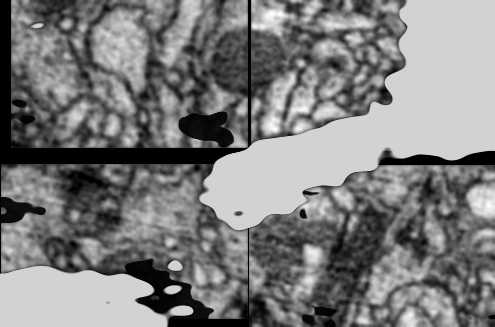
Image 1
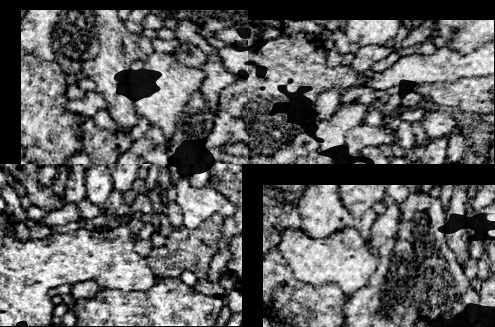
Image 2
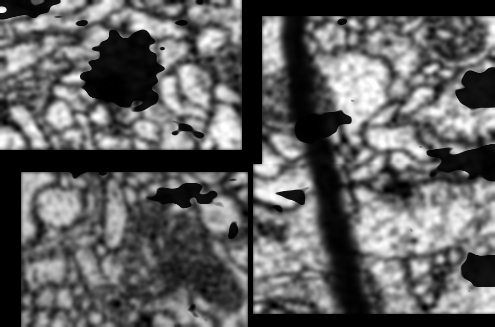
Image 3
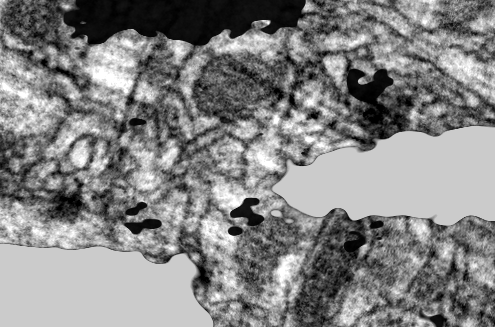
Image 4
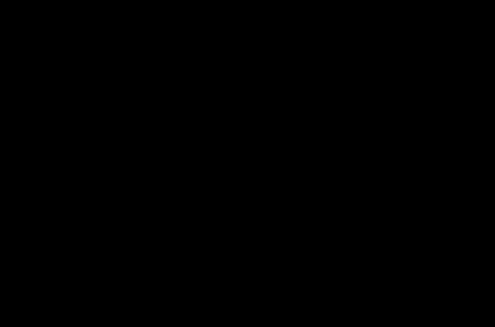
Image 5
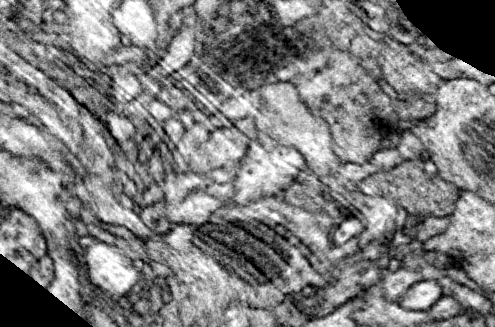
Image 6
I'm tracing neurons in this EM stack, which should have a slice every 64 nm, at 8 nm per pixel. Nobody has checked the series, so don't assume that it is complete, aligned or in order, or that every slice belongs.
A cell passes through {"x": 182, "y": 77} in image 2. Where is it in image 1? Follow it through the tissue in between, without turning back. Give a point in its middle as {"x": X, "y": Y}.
{"x": 119, "y": 45}

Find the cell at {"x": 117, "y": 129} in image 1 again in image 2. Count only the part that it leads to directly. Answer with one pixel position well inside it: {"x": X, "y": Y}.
{"x": 96, "y": 185}

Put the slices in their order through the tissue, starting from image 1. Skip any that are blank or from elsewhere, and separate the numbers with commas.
1, 4, 3, 6, 2

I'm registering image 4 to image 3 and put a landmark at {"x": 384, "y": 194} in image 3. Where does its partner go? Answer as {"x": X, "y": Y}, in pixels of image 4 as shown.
{"x": 80, "y": 207}

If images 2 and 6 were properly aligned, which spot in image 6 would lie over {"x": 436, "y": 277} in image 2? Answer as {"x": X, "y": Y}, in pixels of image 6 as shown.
{"x": 220, "y": 42}

